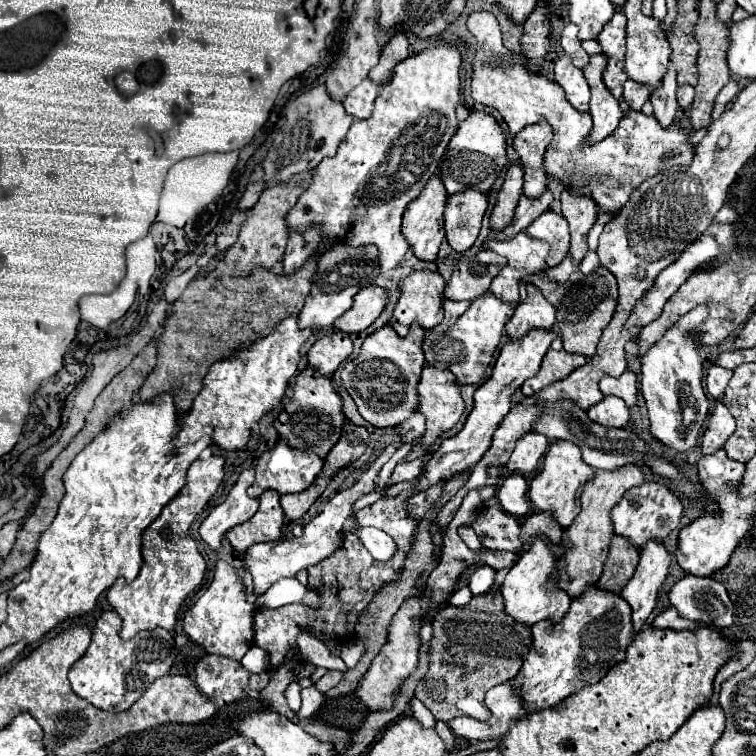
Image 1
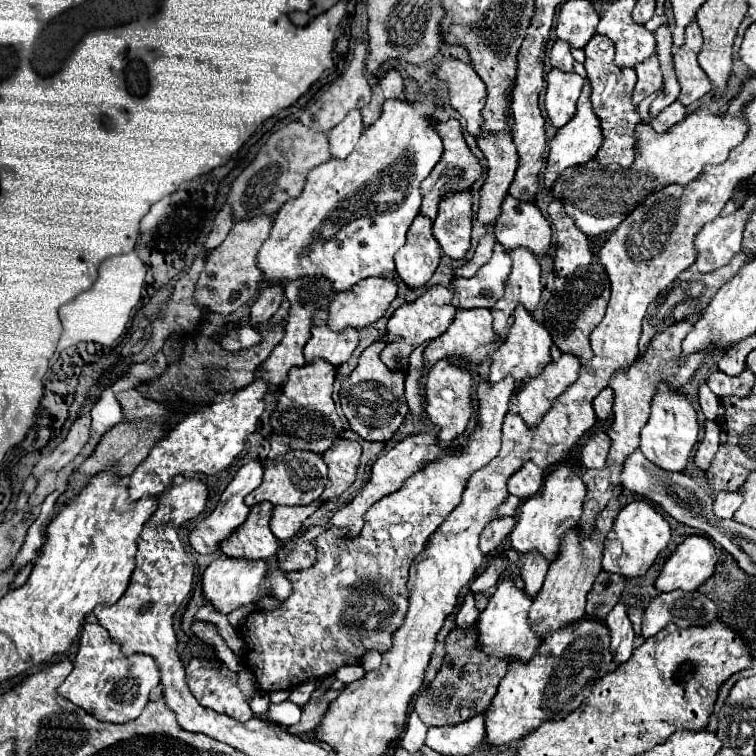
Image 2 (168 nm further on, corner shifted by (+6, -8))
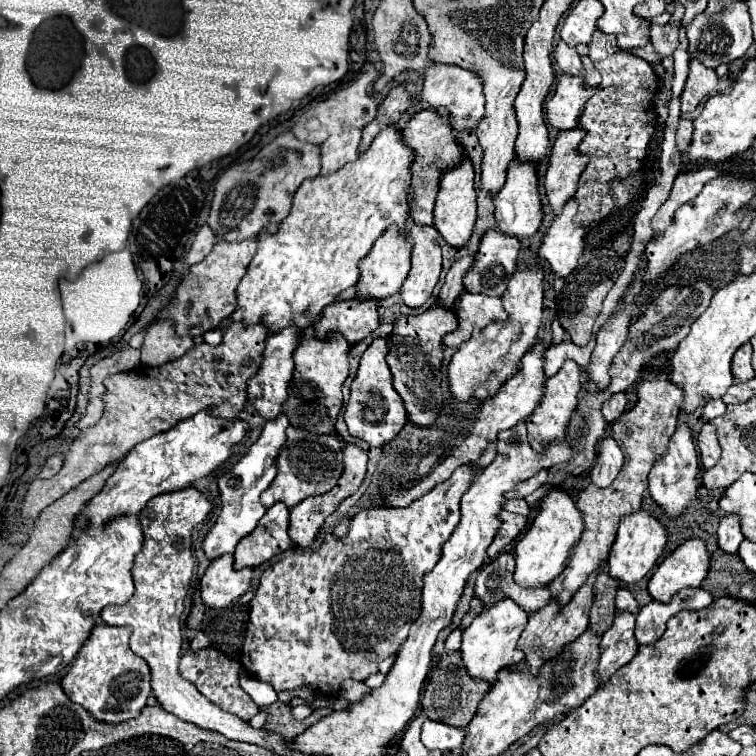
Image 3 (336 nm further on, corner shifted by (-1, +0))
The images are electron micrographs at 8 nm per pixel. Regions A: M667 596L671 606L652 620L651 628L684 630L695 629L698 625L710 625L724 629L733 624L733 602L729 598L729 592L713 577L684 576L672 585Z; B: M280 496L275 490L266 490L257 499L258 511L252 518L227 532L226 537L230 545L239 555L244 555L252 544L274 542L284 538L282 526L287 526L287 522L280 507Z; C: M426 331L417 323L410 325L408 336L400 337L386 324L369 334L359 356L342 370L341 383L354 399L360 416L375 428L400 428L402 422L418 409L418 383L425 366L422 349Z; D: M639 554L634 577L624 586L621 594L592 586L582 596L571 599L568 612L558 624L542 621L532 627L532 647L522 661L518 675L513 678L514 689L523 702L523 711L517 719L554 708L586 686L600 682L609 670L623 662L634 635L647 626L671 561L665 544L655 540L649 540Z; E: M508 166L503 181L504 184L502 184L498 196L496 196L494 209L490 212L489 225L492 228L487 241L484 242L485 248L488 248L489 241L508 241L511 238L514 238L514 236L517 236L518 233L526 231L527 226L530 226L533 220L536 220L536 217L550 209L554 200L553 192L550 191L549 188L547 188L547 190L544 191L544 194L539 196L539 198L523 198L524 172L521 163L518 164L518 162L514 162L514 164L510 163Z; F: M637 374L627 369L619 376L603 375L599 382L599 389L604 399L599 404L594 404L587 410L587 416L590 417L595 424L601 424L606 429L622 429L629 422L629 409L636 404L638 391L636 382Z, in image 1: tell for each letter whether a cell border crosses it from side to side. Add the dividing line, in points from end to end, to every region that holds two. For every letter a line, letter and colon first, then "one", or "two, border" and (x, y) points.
A: two, border (670, 606), (680, 615), (699, 624)
B: one
C: one
D: two, border (619, 595), (623, 597), (631, 610), (631, 624), (634, 634)
E: two, border (522, 198), (516, 204), (511, 221), (504, 227), (491, 229)
F: two, border (604, 396), (616, 395), (628, 409)

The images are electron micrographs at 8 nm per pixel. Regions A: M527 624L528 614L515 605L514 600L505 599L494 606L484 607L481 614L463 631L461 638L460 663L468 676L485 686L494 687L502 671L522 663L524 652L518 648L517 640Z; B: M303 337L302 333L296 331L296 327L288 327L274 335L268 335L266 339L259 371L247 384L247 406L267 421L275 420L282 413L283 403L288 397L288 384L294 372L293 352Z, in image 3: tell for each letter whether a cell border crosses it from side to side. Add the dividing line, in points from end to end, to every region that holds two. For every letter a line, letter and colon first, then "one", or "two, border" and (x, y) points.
A: one
B: one

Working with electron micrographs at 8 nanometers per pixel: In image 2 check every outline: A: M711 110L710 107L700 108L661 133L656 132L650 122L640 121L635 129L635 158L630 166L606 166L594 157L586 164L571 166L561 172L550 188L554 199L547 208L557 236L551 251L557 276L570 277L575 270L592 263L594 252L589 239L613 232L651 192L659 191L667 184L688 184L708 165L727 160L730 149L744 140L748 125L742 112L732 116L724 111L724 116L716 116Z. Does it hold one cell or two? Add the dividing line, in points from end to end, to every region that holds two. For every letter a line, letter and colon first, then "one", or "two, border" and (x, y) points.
A: two, border (554, 199), (556, 198), (563, 205), (564, 210), (589, 238)

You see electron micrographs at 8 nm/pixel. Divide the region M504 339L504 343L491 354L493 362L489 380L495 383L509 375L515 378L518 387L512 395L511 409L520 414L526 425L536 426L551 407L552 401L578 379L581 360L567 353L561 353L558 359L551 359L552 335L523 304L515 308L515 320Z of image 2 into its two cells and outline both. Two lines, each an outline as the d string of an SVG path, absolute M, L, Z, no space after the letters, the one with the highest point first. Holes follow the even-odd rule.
M523 304L515 308L515 320L513 320L508 335L504 339L504 343L491 354L493 360L489 373L491 383L499 382L502 378L511 375L519 384L525 377L537 375L543 369L543 365L551 360L552 335Z
M561 353L558 359L551 359L543 365L541 372L537 375L529 375L518 384L511 399L511 409L520 414L522 420L528 426L536 426L546 411L551 407L552 401L558 398L570 384L578 379L581 367L581 360L572 354Z

